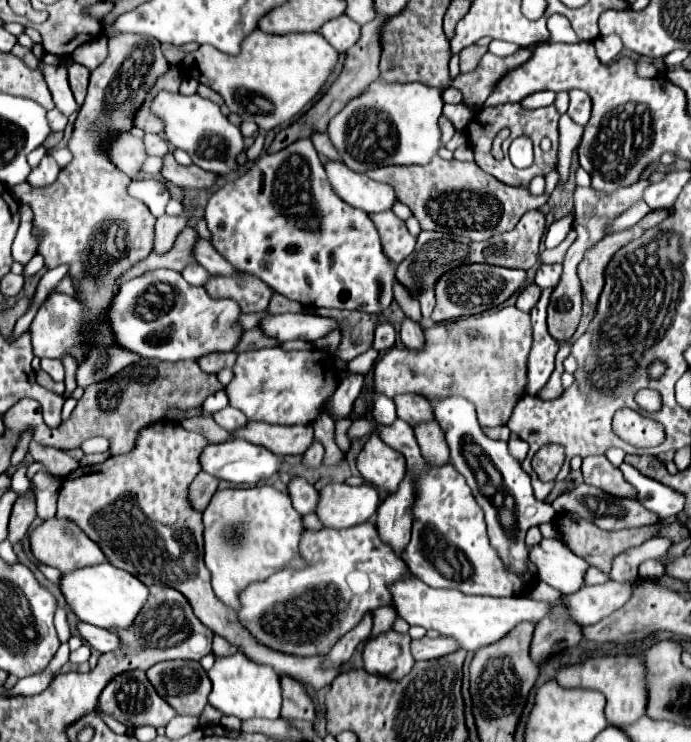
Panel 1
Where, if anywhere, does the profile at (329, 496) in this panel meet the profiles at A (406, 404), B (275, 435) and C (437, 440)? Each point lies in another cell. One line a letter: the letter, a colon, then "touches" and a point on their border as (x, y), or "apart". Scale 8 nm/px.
A: apart
B: apart
C: apart

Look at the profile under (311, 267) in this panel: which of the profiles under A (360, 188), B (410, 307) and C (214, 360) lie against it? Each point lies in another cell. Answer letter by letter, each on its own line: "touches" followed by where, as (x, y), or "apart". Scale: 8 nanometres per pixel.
A: touches (338, 195)
B: touches (392, 290)
C: apart

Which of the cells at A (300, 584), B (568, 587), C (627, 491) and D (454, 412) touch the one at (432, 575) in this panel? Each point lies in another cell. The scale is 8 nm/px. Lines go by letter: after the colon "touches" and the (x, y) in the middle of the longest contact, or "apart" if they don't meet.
A: touches (404, 563)
B: touches (535, 568)
C: apart
D: touches (486, 528)

